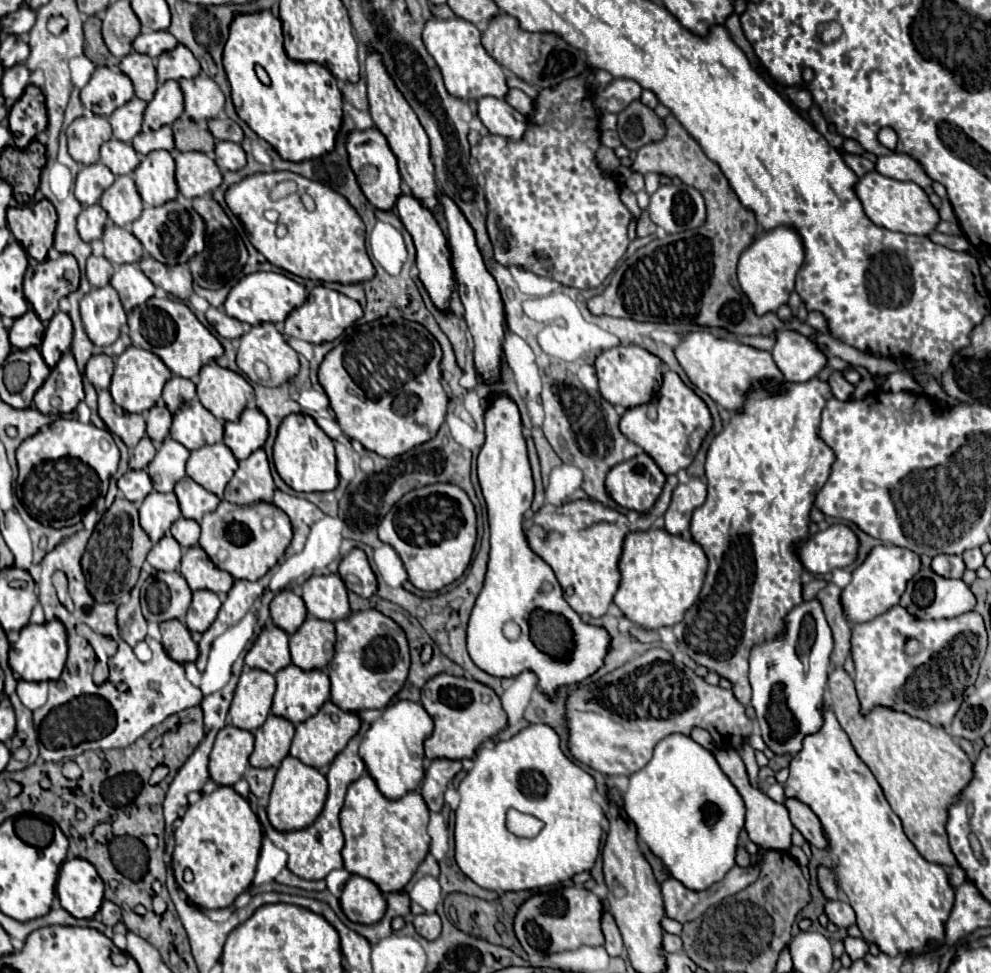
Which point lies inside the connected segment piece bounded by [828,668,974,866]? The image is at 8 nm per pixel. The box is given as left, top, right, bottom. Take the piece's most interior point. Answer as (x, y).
(922, 771)

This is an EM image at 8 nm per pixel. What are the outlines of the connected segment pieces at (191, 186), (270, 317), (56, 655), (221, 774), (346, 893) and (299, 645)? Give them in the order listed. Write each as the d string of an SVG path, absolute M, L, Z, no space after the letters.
M176 152L174 162L178 190L186 198L206 196L222 184L222 174L216 162L202 152Z
M259 271L254 274L244 276L228 294L226 302L224 302L224 310L228 316L240 320L240 322L248 322L250 326L258 326L262 322L284 322L286 316L302 306L306 300L306 288L298 282L294 282L292 278L278 274L278 272Z
M58 618L44 622L44 624L26 624L20 630L20 638L16 644L10 646L8 662L10 668L22 678L30 682L42 682L42 680L58 680L64 664L66 664L66 654L68 654L68 644L66 644L66 628Z
M224 726L214 740L210 752L210 780L218 786L234 786L246 766L254 748L254 736L236 726Z
M362 876L348 878L340 896L340 906L346 918L356 924L374 924L386 912L386 902L380 890Z
M308 616L300 630L290 636L292 664L302 670L322 670L334 656L334 644L334 624Z

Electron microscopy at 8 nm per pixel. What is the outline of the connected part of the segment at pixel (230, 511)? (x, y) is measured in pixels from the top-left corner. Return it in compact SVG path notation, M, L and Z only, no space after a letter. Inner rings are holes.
M222 500L218 508L206 514L200 522L202 536L200 546L206 550L210 560L220 568L232 574L238 580L258 580L262 578L276 562L284 556L284 550L292 542L292 526L290 518L282 510L276 510L274 504L258 502L250 506L238 506L232 502ZM264 518L272 518L274 526L266 530L262 526Z

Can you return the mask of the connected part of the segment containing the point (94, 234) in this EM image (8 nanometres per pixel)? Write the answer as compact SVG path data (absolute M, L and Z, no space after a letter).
M100 204L82 208L82 212L78 216L78 232L80 232L80 238L84 242L100 240L106 222L108 222L108 214L102 210Z

